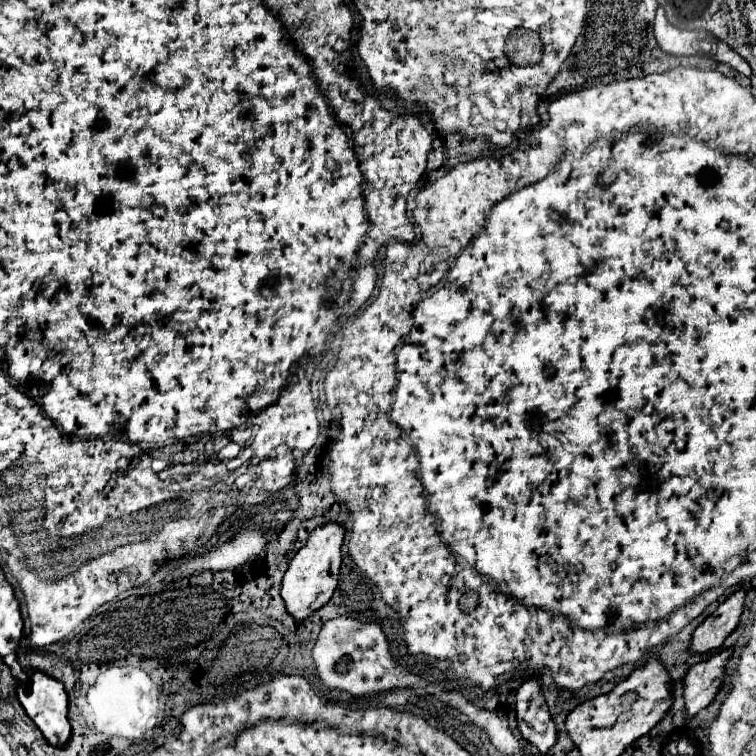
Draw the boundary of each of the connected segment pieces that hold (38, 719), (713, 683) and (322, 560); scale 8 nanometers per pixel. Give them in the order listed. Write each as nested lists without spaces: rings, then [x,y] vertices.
[[[33,669],[31,675],[27,677],[27,683],[23,683],[23,681],[17,683],[17,697],[23,705],[23,709],[27,711],[27,715],[41,729],[41,733],[45,735],[45,739],[51,745],[65,745],[67,743],[67,739],[71,737],[71,725],[67,719],[69,701],[67,701],[67,693],[65,693],[65,687],[61,681]]]
[[[733,647],[723,649],[721,653],[693,665],[685,677],[685,707],[687,715],[693,717],[705,709],[721,689],[725,665],[733,655]]]
[[[325,523],[309,533],[307,543],[297,551],[297,555],[291,559],[289,569],[283,577],[281,597],[287,605],[289,615],[293,615],[297,621],[307,619],[311,613],[321,609],[333,595],[339,579],[341,569],[341,545],[345,537],[345,527],[339,523]]]

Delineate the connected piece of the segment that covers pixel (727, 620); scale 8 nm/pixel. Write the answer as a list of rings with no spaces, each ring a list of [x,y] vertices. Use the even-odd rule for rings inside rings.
[[[739,589],[695,629],[691,649],[695,653],[707,653],[719,649],[723,641],[729,637],[729,633],[737,629],[743,613],[743,605],[745,605],[745,589]]]

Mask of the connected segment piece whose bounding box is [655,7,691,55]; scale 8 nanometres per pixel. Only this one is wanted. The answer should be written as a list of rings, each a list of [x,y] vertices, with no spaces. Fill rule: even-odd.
[[[663,7],[657,9],[657,17],[655,17],[655,37],[657,37],[657,43],[659,47],[665,51],[665,53],[671,53],[671,55],[683,55],[685,49],[689,47],[689,41],[691,41],[691,31],[683,31],[679,27],[675,27]]]

